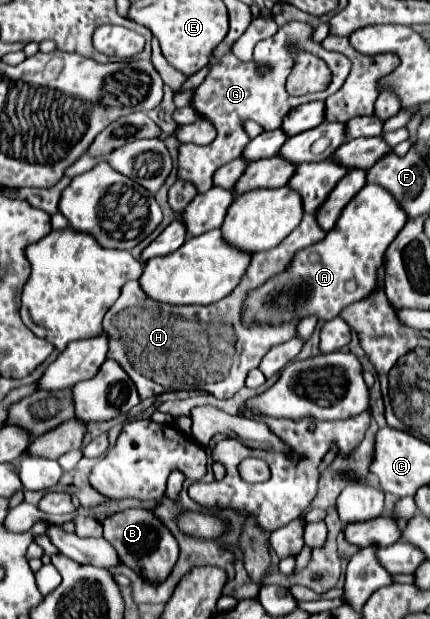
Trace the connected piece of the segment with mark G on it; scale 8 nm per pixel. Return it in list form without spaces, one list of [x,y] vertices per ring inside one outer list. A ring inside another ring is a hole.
[[[286,23],[284,27],[278,29],[276,35],[260,41],[254,49],[254,57],[248,63],[242,63],[240,59],[236,59],[232,53],[224,55],[222,59],[214,61],[208,77],[204,79],[204,83],[196,89],[194,97],[192,97],[192,107],[208,117],[216,131],[218,137],[206,145],[194,145],[194,143],[182,143],[178,149],[178,179],[184,181],[192,181],[198,189],[198,193],[206,193],[212,187],[212,175],[218,167],[230,163],[232,159],[238,159],[240,153],[244,151],[246,143],[250,141],[248,135],[242,129],[242,121],[244,119],[252,119],[256,123],[260,123],[266,131],[274,131],[282,125],[284,115],[288,115],[290,109],[308,103],[308,101],[324,101],[326,97],[330,97],[332,93],[336,93],[342,83],[346,81],[348,73],[350,73],[350,61],[342,55],[342,53],[332,53],[322,49],[320,43],[310,41],[312,35],[312,27],[306,23]],[[286,41],[302,41],[302,45],[306,45],[306,49],[310,49],[310,53],[318,53],[318,57],[322,57],[326,61],[326,65],[332,71],[332,83],[326,91],[322,93],[312,93],[312,95],[304,95],[304,97],[290,97],[286,93],[286,77],[290,75],[290,69],[294,67],[294,57],[290,57],[290,53],[286,53]],[[260,67],[270,67],[270,73],[260,73]]]

